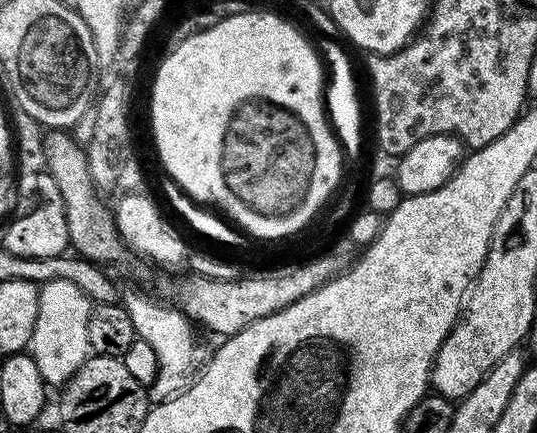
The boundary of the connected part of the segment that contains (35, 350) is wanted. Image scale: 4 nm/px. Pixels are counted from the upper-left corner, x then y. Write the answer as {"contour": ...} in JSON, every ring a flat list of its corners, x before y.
{"contour":[[51,280,42,282,39,286,39,312,35,320,33,335,29,341,28,349,31,351,35,364,39,364,39,372,43,380,50,387,64,386,68,378,77,371,91,356,89,341,87,340,87,320,91,303,89,297,71,284,71,280]]}

